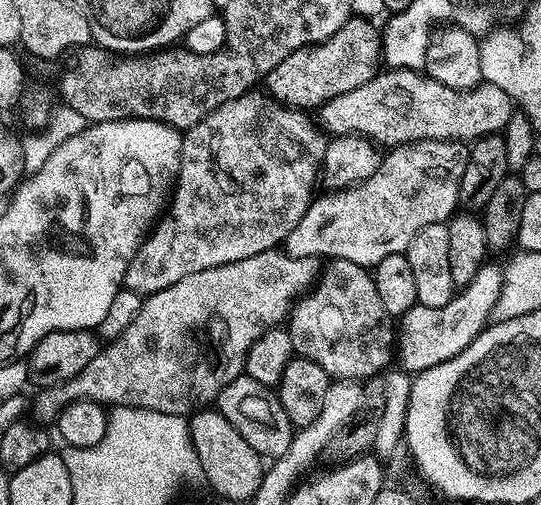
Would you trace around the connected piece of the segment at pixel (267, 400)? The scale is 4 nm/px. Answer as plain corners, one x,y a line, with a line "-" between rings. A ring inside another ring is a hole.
245,372
222,389
215,404
219,413
237,428
260,457
277,459
292,443
295,427
285,415
284,406
280,404
278,395
270,387
249,377

